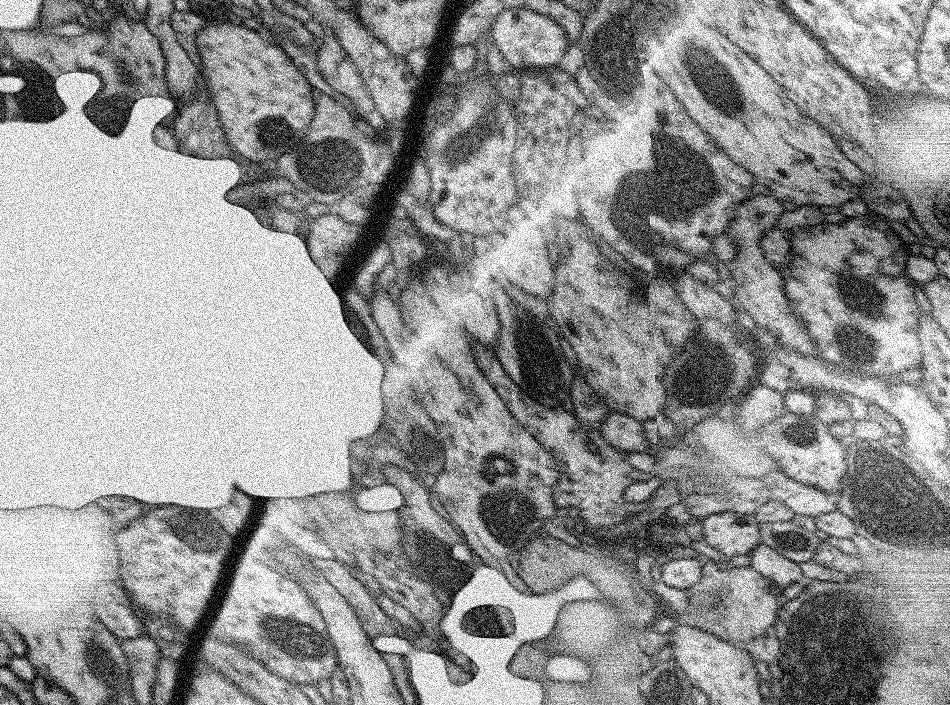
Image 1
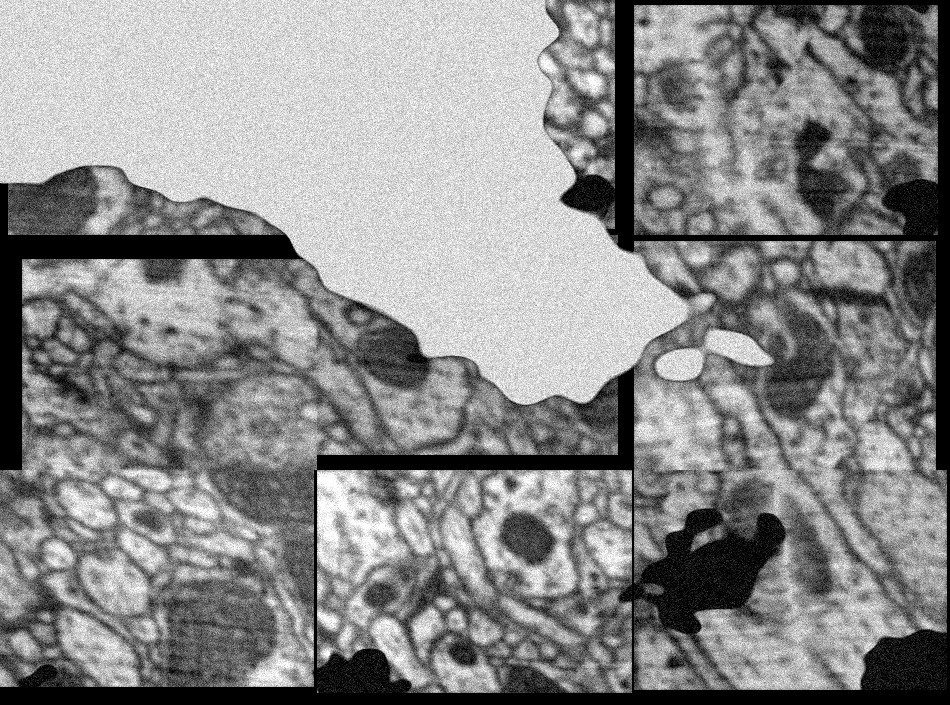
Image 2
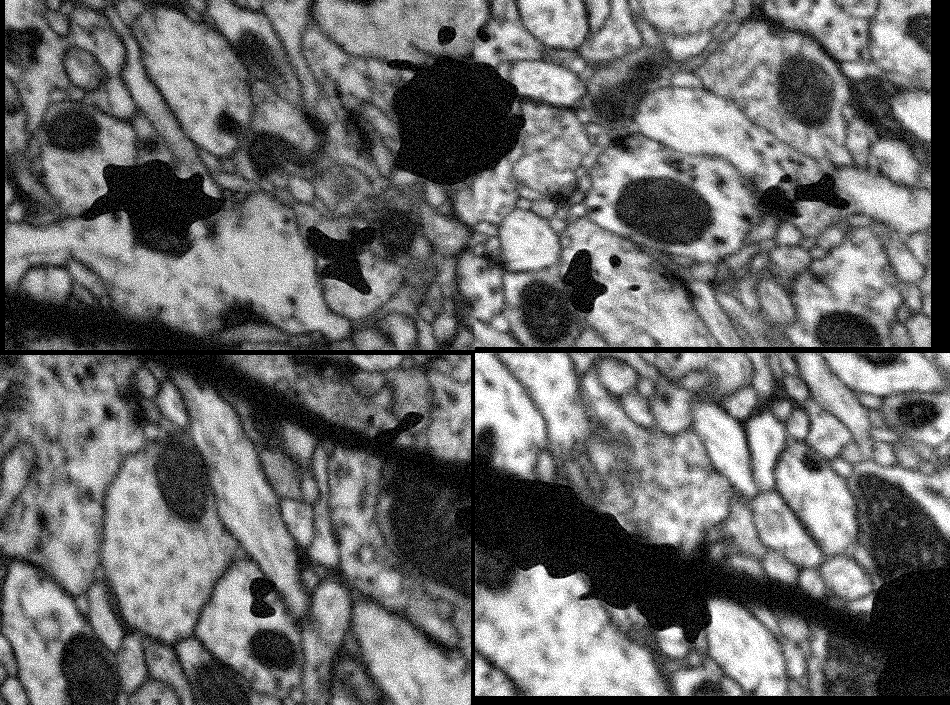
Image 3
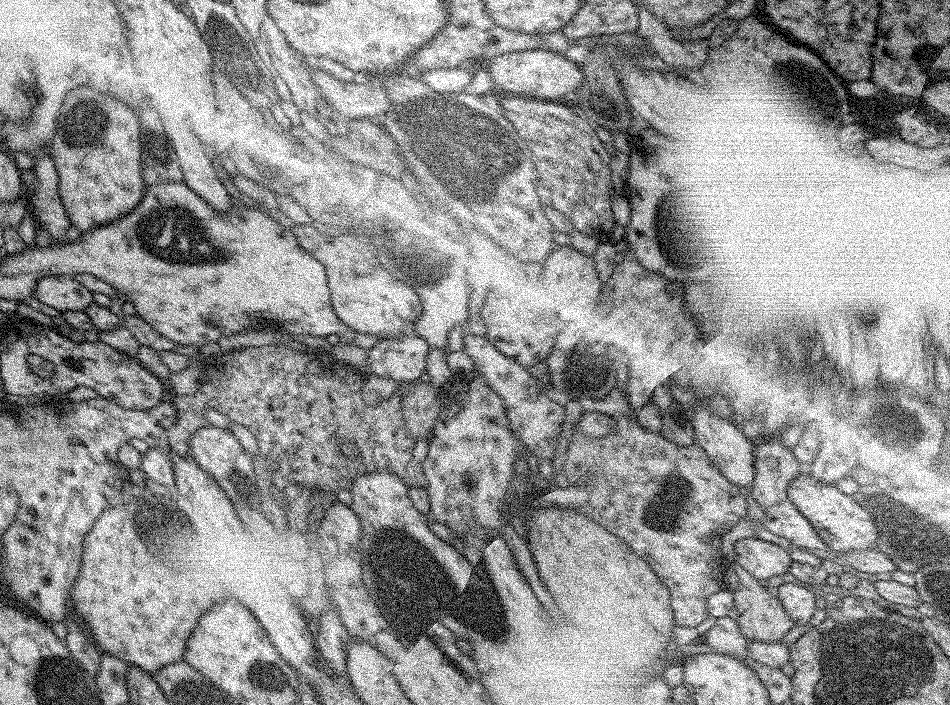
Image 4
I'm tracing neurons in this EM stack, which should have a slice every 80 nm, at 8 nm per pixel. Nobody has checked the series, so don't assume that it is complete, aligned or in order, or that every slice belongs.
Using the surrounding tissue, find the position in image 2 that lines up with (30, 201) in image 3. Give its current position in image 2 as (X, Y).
(356, 429)

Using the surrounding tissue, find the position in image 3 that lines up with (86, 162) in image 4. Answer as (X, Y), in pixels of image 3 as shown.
(72, 159)

